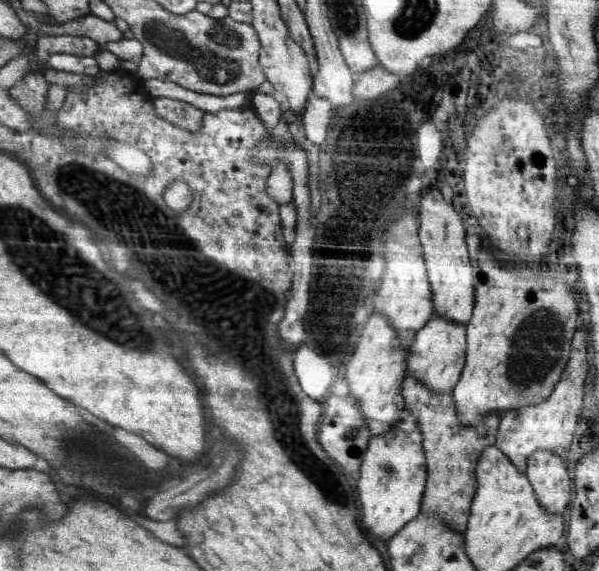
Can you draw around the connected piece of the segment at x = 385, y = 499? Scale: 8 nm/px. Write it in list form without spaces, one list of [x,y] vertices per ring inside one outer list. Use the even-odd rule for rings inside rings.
[[[404,411],[395,428],[398,436],[393,440],[386,440],[384,435],[371,437],[359,468],[358,490],[364,512],[362,522],[368,532],[382,538],[394,536],[405,524],[416,519],[421,513],[422,496],[426,491],[427,466],[416,417]]]

